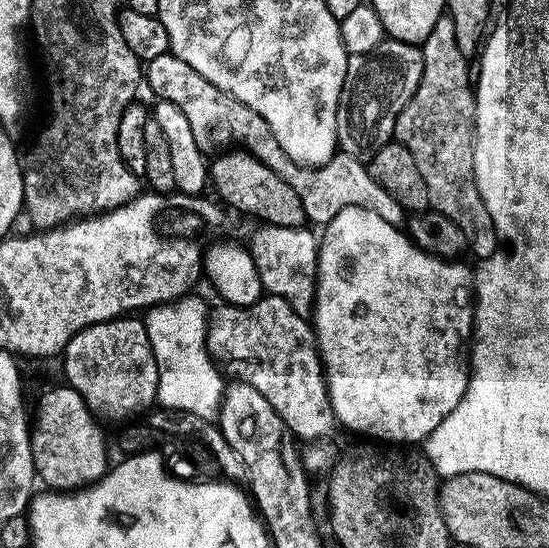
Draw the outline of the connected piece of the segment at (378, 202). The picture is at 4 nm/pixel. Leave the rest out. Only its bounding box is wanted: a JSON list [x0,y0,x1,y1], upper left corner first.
[143,52,407,228]

